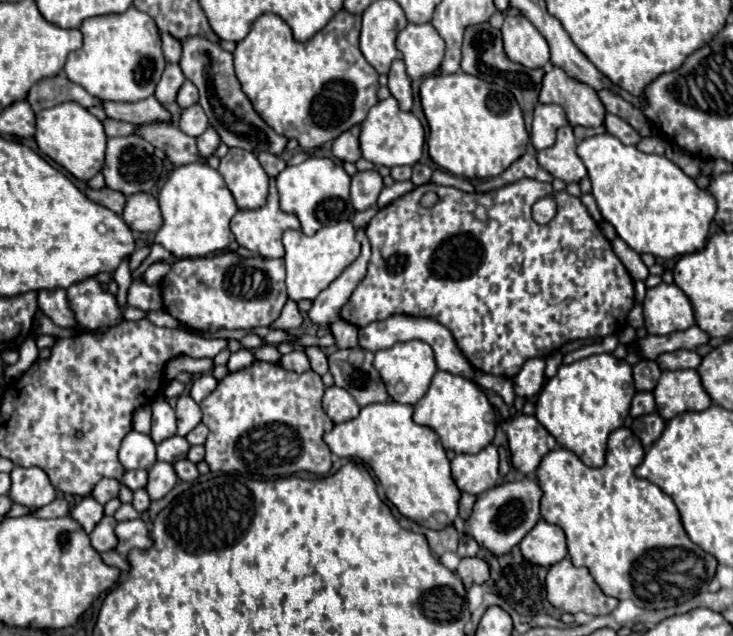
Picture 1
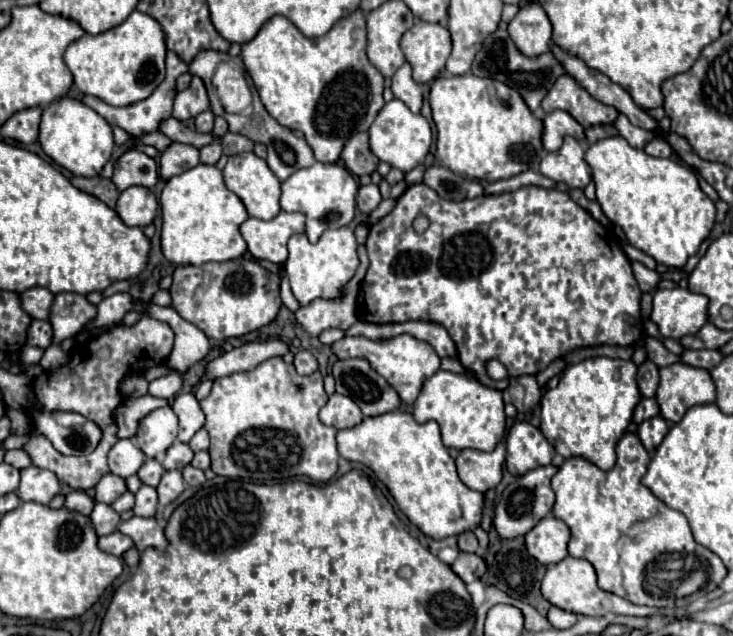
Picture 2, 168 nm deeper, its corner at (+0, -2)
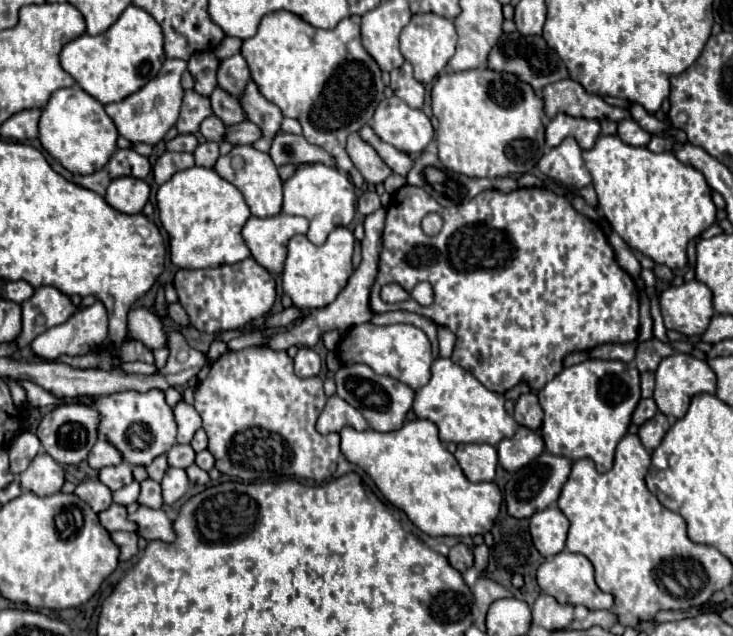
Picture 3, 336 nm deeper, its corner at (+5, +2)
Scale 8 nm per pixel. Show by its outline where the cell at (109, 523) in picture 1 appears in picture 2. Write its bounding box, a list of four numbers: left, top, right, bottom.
[98,531,134,557]

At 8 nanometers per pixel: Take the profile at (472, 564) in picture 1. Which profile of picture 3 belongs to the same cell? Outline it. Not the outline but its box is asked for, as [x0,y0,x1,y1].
[447,543,473,573]

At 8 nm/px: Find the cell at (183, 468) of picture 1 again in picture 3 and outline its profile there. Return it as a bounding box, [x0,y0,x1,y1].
[185,465,209,485]

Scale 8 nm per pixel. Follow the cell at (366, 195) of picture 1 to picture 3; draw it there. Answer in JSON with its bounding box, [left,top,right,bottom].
[357,191,381,215]

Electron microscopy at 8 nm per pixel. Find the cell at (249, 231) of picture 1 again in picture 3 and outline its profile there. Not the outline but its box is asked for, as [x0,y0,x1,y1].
[241,215,309,273]

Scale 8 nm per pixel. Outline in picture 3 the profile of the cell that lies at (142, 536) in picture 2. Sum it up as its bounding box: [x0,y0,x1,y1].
[129,505,175,543]

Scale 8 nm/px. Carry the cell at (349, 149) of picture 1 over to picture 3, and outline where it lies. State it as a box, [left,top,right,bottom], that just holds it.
[347,133,391,185]

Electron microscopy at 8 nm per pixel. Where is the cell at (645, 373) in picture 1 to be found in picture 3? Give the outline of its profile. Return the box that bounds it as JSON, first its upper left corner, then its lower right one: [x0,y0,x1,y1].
[641,371,655,397]

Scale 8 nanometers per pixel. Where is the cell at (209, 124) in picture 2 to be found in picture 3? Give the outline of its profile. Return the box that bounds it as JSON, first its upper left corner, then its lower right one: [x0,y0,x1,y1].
[199,115,225,143]

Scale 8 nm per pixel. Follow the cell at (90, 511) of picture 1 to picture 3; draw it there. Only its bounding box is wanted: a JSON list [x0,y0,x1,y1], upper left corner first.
[99,503,135,533]

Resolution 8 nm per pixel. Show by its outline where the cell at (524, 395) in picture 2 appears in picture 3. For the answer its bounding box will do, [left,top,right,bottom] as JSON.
[515,393,543,429]

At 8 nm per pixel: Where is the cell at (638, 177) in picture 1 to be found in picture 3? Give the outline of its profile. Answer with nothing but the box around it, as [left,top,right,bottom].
[583,135,715,269]

